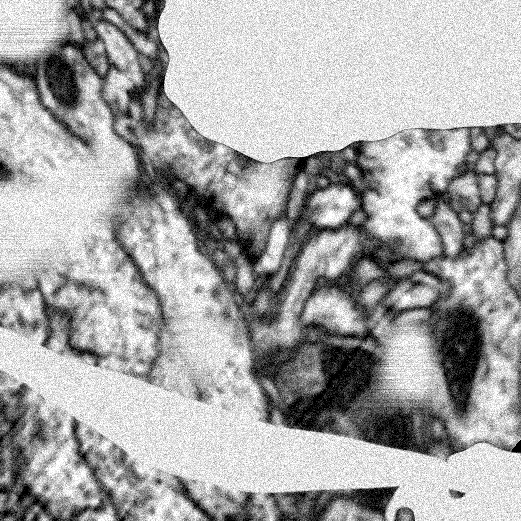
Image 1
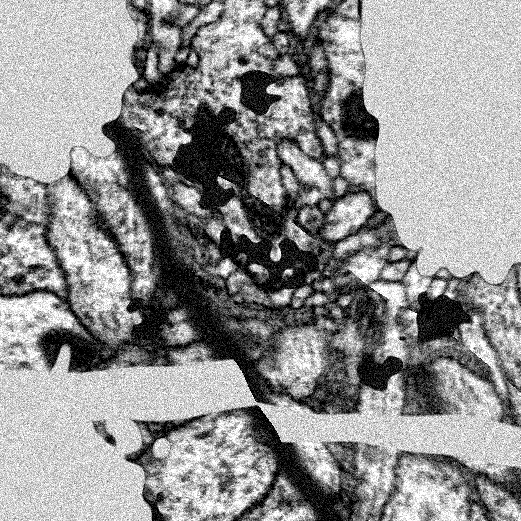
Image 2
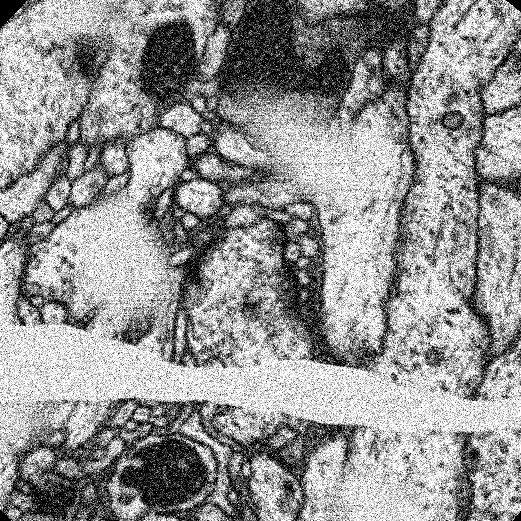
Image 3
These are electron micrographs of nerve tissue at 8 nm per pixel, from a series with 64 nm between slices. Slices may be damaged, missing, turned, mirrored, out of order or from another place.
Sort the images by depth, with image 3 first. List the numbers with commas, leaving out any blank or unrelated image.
3, 1, 2

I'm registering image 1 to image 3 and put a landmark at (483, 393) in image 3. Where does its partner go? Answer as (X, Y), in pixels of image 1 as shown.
(37, 296)

